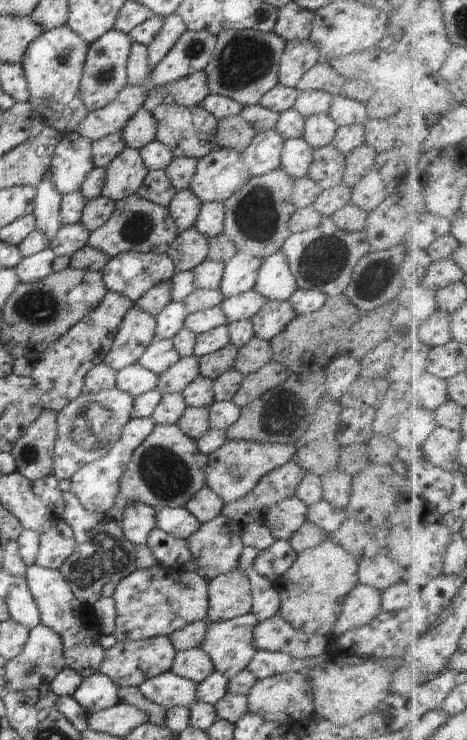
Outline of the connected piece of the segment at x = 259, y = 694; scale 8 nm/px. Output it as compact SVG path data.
M298 671L257 680L247 699L249 712L268 721L296 724L308 718L314 711L310 678Z

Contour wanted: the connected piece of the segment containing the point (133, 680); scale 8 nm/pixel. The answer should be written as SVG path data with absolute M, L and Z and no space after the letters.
M165 636L132 642L117 642L105 651L100 673L108 676L117 687L137 687L148 678L154 678L170 671L176 653L169 637Z

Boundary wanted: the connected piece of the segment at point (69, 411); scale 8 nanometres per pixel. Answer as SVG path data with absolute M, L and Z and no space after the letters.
M118 387L92 393L84 391L57 412L57 430L53 475L58 479L72 478L80 468L108 454L110 446L120 438L123 426L131 419L133 396Z

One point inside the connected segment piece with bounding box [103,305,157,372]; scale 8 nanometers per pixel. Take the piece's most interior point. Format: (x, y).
(136, 331)

